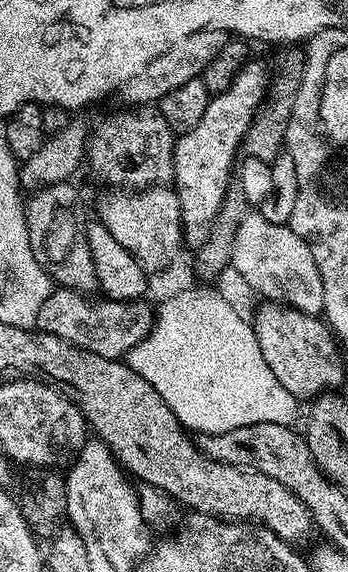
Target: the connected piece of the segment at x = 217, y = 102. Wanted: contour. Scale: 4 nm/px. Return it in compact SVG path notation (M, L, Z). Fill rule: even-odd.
M247 61L236 81L232 81L232 85L224 89L224 93L211 98L208 109L204 109L204 117L200 117L194 127L181 132L174 144L172 183L180 201L184 239L187 244L201 245L206 242L210 226L230 188L230 170L234 167L234 158L239 158L240 144L266 97L272 78L271 72L266 72L264 64L254 62Z

